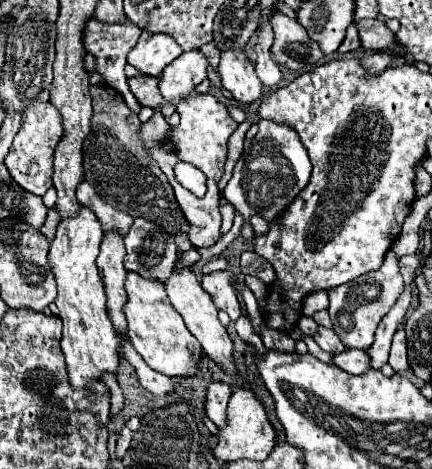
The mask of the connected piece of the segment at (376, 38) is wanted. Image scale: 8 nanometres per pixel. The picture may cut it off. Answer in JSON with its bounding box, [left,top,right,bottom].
[356,17,396,51]

